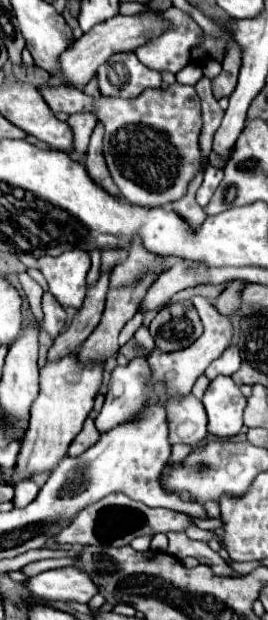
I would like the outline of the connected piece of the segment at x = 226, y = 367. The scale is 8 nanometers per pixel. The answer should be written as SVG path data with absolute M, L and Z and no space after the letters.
M233 346L233 348L227 348L215 362L209 364L209 368L205 370L205 376L209 380L215 380L219 374L225 374L225 376L231 376L233 372L237 372L241 366L241 358L239 358L239 348Z

